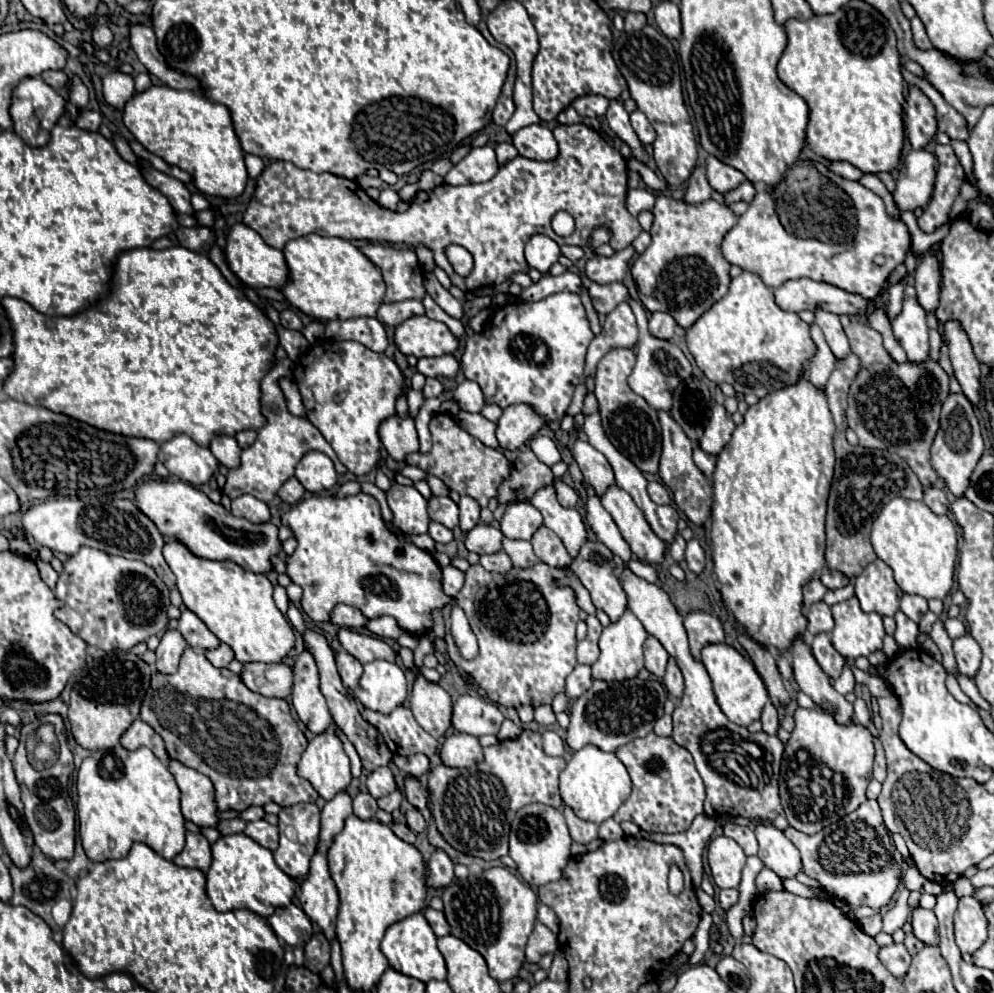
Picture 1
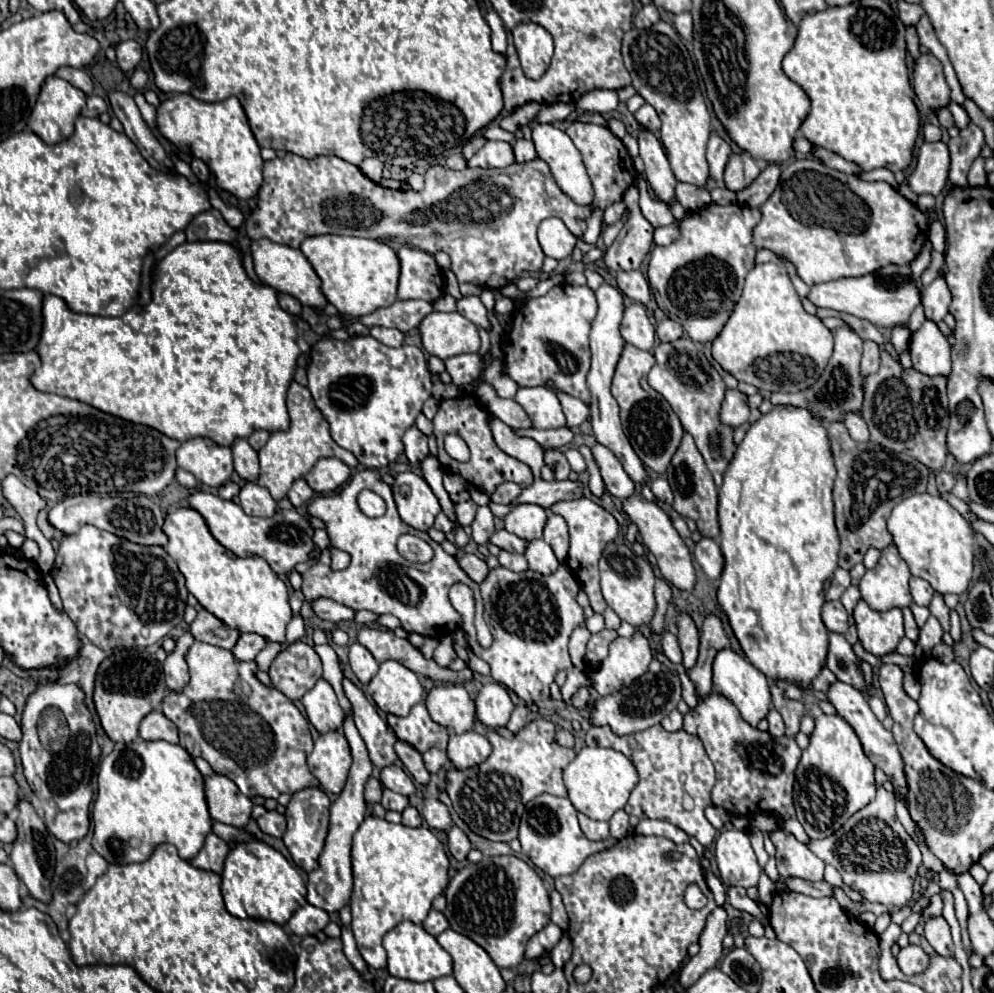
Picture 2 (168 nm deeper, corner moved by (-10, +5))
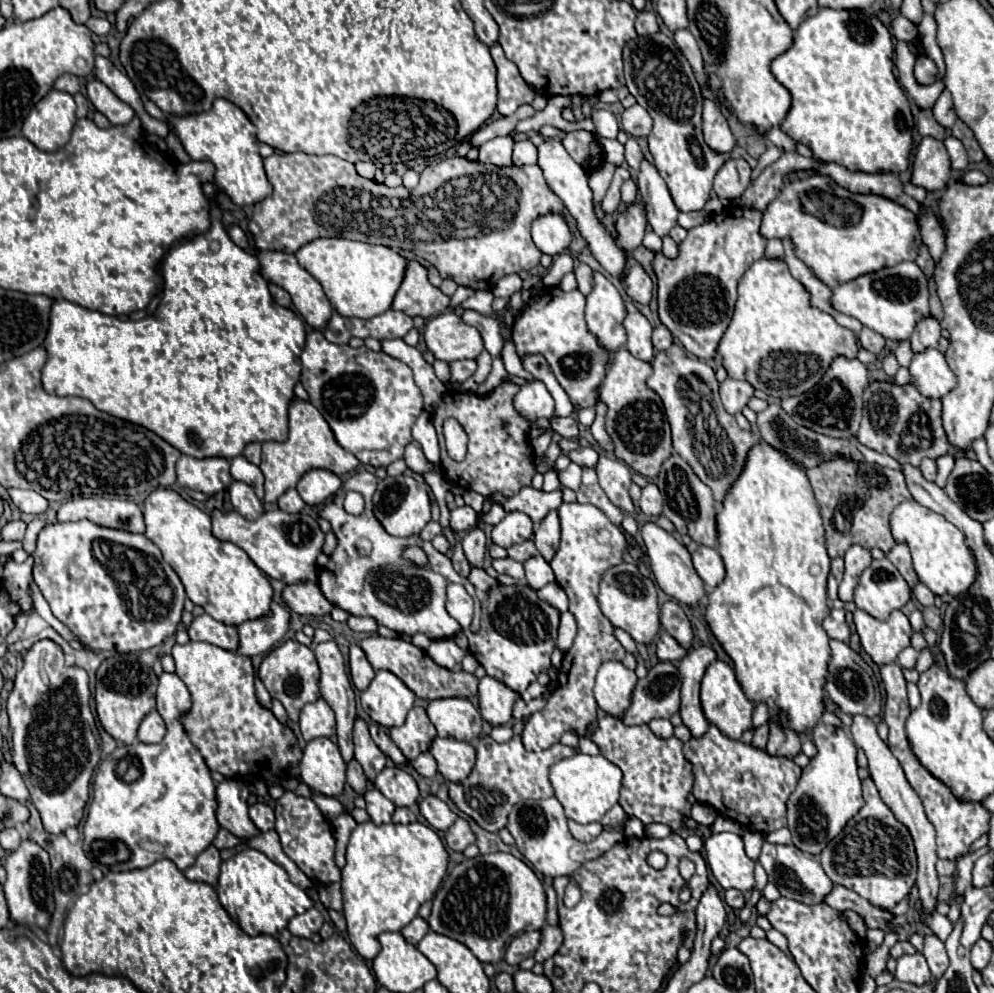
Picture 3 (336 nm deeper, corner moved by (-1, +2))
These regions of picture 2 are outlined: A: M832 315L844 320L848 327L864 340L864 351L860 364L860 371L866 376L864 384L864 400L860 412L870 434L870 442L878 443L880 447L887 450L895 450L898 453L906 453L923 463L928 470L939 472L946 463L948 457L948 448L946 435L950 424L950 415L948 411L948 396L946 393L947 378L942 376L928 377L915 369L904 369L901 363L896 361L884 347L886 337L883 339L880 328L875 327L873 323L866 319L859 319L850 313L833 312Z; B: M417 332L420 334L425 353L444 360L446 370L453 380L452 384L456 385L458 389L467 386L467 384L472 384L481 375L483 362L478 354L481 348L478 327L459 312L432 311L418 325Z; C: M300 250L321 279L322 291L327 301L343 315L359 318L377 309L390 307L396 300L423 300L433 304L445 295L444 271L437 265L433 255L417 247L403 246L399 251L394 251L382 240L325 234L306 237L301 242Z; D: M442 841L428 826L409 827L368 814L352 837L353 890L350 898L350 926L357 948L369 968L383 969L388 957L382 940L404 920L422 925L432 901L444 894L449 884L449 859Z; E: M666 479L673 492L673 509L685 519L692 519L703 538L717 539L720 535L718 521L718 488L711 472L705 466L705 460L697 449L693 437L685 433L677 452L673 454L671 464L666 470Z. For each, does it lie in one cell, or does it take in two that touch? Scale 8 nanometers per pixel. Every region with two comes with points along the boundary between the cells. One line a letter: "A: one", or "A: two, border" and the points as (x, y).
A: two, border (864, 340), (873, 340), (880, 351), (878, 368), (866, 376)
B: two, border (477, 353), (455, 354), (444, 360)
C: two, border (396, 251), (399, 260), (398, 299)
D: one
E: one

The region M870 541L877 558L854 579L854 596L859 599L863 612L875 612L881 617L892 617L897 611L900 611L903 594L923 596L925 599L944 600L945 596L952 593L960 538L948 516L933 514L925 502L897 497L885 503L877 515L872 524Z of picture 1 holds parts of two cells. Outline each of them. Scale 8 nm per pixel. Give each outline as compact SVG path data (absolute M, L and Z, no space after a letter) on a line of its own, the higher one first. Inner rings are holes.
M897 497L885 503L877 515L870 541L877 558L893 570L895 582L904 594L944 600L952 593L960 538L948 516L933 514L925 502Z
M876 558L854 579L855 597L863 612L892 617L900 611L903 592L895 582L893 570Z

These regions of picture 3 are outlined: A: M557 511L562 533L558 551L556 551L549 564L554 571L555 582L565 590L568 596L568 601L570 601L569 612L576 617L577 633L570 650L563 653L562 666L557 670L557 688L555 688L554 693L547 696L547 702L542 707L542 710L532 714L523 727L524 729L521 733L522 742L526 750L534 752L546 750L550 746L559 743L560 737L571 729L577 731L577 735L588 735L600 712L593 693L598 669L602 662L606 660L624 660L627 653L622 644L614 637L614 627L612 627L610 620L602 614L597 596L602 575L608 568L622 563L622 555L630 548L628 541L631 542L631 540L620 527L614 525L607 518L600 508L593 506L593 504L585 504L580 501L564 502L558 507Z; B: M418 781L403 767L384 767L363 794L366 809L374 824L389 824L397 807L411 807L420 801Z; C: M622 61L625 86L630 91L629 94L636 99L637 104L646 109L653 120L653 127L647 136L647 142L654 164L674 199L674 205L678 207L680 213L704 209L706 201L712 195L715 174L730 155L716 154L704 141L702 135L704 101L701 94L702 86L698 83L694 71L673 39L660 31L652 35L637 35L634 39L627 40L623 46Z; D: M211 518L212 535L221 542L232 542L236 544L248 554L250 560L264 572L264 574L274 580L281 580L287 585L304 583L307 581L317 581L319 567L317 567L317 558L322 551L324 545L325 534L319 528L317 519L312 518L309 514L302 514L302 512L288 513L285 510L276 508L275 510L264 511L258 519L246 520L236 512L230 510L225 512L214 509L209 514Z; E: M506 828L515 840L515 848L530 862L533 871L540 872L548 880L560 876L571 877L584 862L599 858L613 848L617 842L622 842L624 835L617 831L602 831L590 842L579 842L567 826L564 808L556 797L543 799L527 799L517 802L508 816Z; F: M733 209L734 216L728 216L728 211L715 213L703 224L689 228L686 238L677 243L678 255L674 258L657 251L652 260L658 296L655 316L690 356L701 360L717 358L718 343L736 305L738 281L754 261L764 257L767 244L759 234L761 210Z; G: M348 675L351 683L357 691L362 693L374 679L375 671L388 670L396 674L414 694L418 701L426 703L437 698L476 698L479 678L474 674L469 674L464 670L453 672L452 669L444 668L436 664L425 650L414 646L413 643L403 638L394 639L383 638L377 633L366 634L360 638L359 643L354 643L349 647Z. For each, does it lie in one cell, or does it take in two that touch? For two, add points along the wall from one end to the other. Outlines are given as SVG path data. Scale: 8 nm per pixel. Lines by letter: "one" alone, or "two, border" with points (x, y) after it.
A: one
B: two, border (371, 786), (376, 787), (396, 807)
C: one
D: one
E: one
F: one
G: two, border (358, 643), (365, 657), (374, 671)

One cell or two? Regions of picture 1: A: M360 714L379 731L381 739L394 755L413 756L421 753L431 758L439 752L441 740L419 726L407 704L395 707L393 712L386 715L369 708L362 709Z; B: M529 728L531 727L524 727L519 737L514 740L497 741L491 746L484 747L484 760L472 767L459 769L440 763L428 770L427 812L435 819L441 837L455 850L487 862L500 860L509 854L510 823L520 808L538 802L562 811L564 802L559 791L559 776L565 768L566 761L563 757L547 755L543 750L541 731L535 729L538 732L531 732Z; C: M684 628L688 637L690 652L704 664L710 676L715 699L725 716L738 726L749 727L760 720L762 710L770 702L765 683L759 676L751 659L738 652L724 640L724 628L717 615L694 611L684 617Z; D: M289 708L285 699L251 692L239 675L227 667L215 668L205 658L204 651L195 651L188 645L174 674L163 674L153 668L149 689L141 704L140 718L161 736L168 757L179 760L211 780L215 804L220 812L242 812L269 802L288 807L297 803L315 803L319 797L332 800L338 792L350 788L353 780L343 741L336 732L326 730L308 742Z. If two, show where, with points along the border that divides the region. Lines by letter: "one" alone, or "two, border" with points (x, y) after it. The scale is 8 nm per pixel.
A: one
B: one
C: two, border (723, 642), (707, 643), (701, 649), (700, 659)
D: two, border (308, 742), (300, 755), (297, 772), (312, 785), (320, 796)

